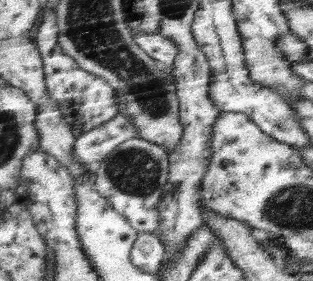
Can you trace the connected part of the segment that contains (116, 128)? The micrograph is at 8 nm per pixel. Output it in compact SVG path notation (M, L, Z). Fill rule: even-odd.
M121 113L117 118L98 126L90 133L81 135L73 152L79 162L102 162L112 150L138 136L138 128L130 114Z

